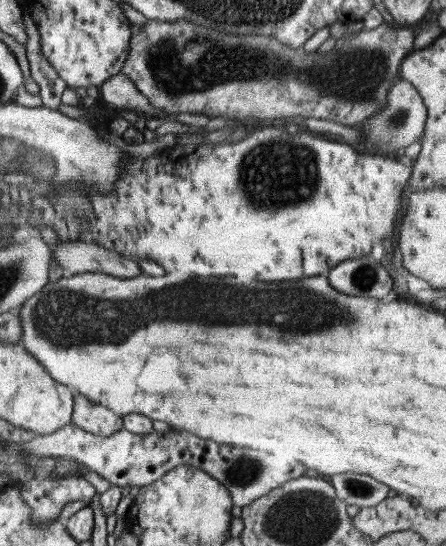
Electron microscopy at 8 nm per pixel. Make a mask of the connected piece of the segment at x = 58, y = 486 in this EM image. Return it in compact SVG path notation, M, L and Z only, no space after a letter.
M79 475L57 478L41 476L23 482L21 488L19 488L19 495L21 495L23 503L27 503L33 509L33 514L30 516L32 522L58 520L63 507L71 502L83 502L83 504L91 506L96 494L96 488L90 482L87 482L87 479Z

